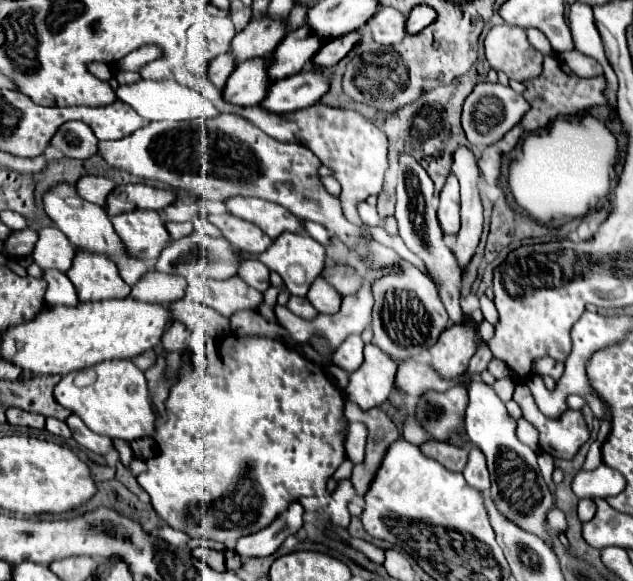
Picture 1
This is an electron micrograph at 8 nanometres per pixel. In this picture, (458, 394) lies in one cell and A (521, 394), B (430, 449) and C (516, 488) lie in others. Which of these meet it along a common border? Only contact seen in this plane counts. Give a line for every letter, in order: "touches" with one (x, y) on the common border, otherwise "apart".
A: apart
B: touches (439, 440)
C: touches (467, 404)

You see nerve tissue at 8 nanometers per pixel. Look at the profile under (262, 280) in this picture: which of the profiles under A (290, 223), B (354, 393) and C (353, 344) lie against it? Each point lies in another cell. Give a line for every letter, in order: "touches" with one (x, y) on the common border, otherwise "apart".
A: apart
B: apart
C: apart

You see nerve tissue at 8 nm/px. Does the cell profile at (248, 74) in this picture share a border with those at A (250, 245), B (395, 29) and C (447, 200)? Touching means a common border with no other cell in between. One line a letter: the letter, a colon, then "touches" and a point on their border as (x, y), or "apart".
A: apart
B: apart
C: apart

